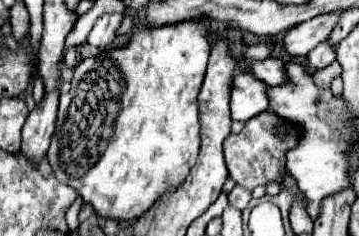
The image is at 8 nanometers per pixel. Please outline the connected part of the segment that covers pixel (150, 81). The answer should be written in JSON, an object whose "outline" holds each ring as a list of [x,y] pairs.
{"outline":[[[190,20],[138,30],[120,48],[84,58],[74,68],[72,88],[60,96],[56,132],[48,150],[48,162],[60,182],[76,188],[100,216],[134,220],[142,216],[162,192],[178,186],[196,162],[200,148],[198,92],[204,82],[210,54],[208,20]]]}

